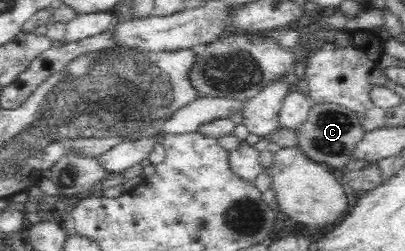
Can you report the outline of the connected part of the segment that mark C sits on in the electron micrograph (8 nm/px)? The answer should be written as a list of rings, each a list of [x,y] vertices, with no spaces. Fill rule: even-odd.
[[[314,103],[305,122],[291,129],[295,130],[295,136],[297,136],[297,150],[309,157],[311,161],[329,164],[338,171],[350,162],[350,151],[366,132],[361,128],[357,113],[337,103]]]

